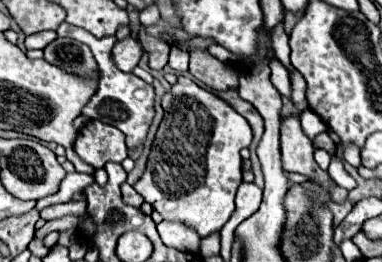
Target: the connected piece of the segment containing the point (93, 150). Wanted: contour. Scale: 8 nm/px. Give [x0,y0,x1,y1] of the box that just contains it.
[74,120,128,168]

